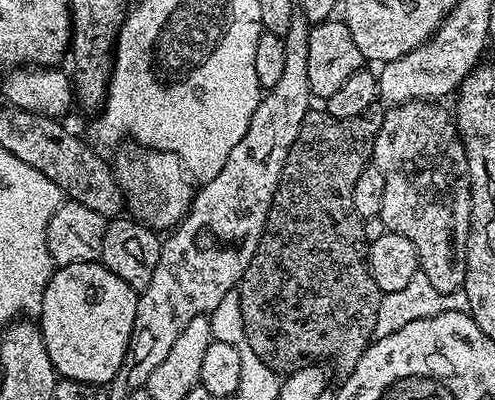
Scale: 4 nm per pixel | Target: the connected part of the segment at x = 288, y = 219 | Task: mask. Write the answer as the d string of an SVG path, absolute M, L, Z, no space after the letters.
M378 103L368 107L368 111L360 111L360 115L352 115L352 119L336 119L331 113L321 108L311 108L310 112L304 115L304 123L300 123L300 135L296 135L296 143L292 143L292 151L288 151L288 159L282 168L282 177L278 180L278 186L266 216L266 232L260 239L257 251L252 255L252 263L248 263L242 280L236 286L248 347L256 351L256 359L260 359L269 369L273 369L279 375L289 375L295 369L300 369L305 365L329 363L328 361L334 361L335 367L340 371L339 374L351 373L360 355L364 355L364 351L373 338L373 328L383 293L380 287L376 287L376 279L372 279L370 274L370 264L366 258L368 236L366 237L366 229L362 226L365 225L363 218L359 217L356 211L356 203L352 203L352 191L356 188L356 179L360 179L360 171L364 171L366 166L371 164L376 135L384 123L385 114L386 109Z

